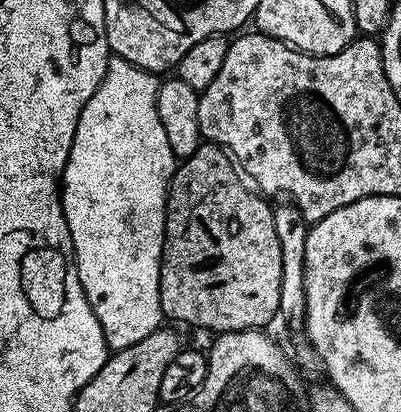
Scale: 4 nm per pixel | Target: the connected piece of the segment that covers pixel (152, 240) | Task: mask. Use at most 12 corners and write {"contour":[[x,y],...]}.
{"contour":[[109,57],[64,165],[113,351],[161,329],[178,159],[151,70]]}

